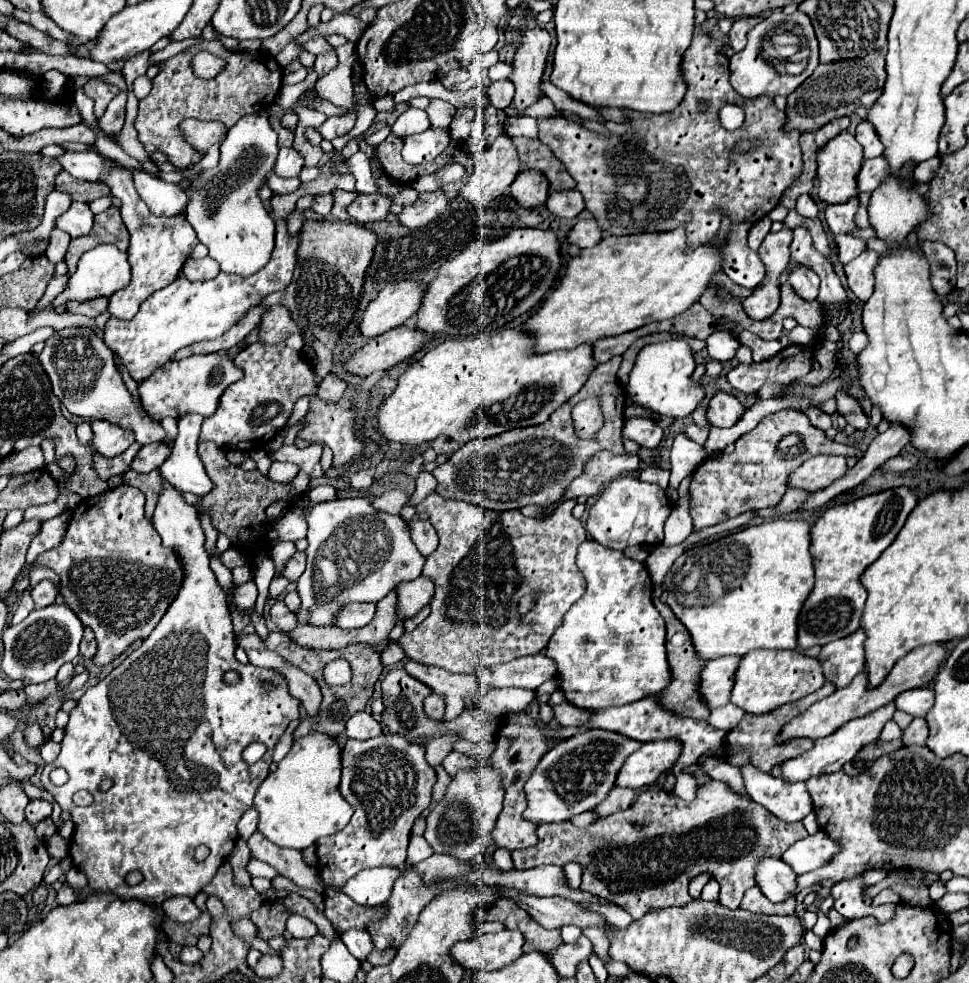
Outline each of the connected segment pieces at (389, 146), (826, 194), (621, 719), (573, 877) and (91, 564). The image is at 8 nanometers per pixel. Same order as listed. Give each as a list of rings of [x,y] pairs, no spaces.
[[[391,134],[379,144],[377,150],[379,150],[379,160],[383,164],[385,174],[399,184],[409,184],[411,182],[411,166],[403,160],[402,148],[403,140]]]
[[[841,132],[817,150],[819,198],[827,204],[839,204],[857,196],[857,172],[863,164],[863,148],[853,134]]]
[[[649,696],[643,698],[635,704],[625,704],[625,706],[611,706],[611,708],[603,708],[591,714],[591,718],[581,724],[581,726],[567,726],[557,730],[551,738],[557,740],[567,740],[575,734],[587,732],[591,728],[603,728],[607,732],[619,732],[621,736],[627,736],[631,740],[639,740],[639,742],[655,742],[655,740],[679,740],[681,742],[681,754],[679,760],[673,766],[673,772],[681,772],[683,768],[689,768],[693,764],[697,764],[697,760],[707,752],[707,750],[723,750],[723,742],[725,742],[725,732],[723,730],[715,730],[713,726],[709,726],[705,720],[693,720],[693,718],[677,718],[675,714],[667,712],[661,708],[659,698]]]
[[[575,862],[565,864],[563,874],[565,874],[569,888],[579,888],[579,884],[581,884],[581,866],[579,864],[575,864]]]
[[[119,486],[119,488],[113,488],[113,490],[107,490],[91,500],[81,500],[79,506],[73,510],[73,516],[71,516],[71,522],[69,522],[69,528],[67,528],[67,534],[63,538],[63,542],[49,550],[49,552],[43,552],[35,562],[29,567],[29,570],[35,566],[35,564],[43,564],[43,566],[49,566],[55,570],[55,574],[59,576],[59,594],[63,596],[63,602],[79,616],[79,620],[91,628],[95,632],[95,638],[97,638],[97,654],[93,656],[93,664],[95,666],[107,666],[109,662],[113,662],[117,656],[121,656],[133,642],[137,640],[145,640],[153,628],[159,624],[161,616],[167,612],[167,608],[171,606],[171,600],[175,600],[179,588],[181,588],[181,582],[183,582],[183,564],[179,560],[179,554],[173,550],[173,548],[165,548],[161,546],[161,538],[159,534],[155,532],[155,528],[151,526],[151,520],[147,520],[145,516],[145,496],[143,492],[139,492],[137,488],[131,488],[131,486]]]

